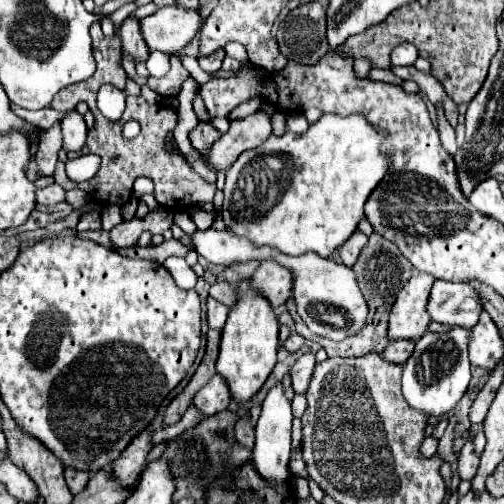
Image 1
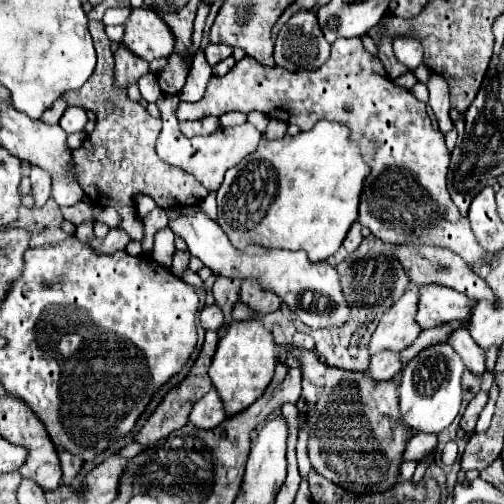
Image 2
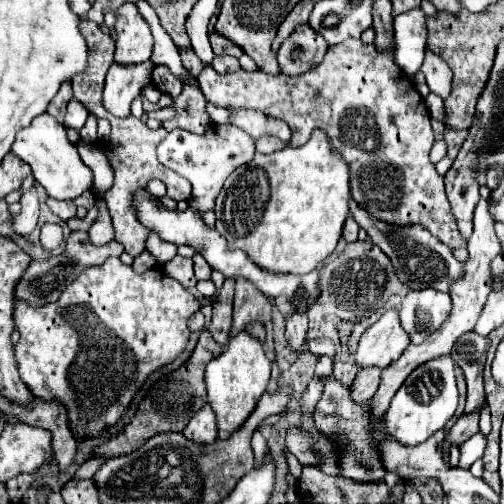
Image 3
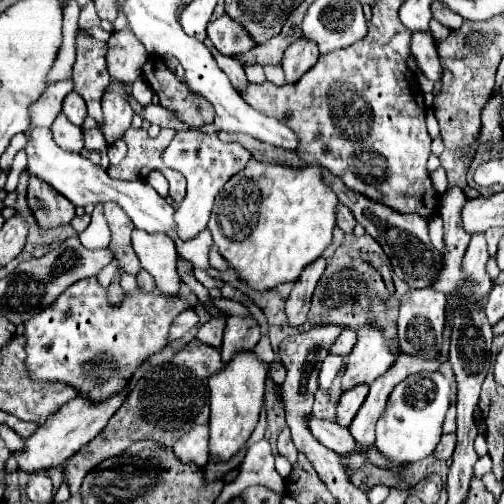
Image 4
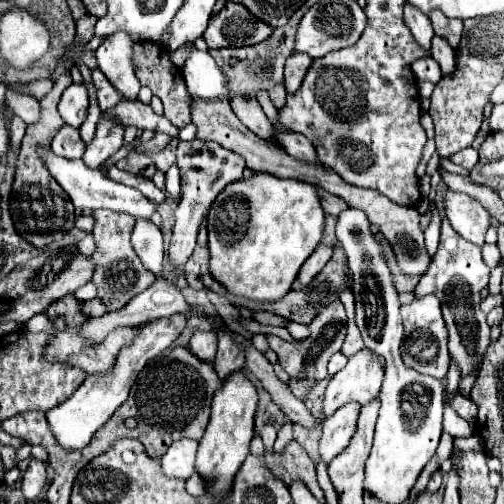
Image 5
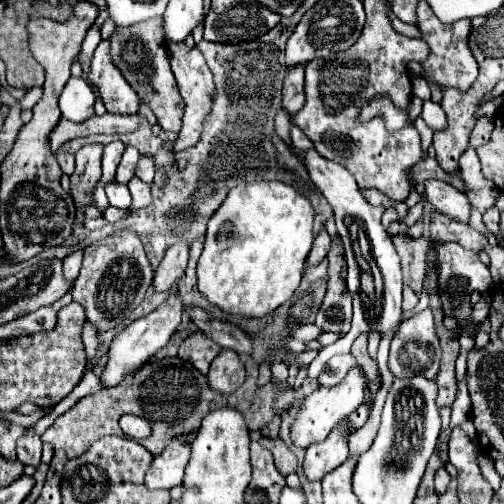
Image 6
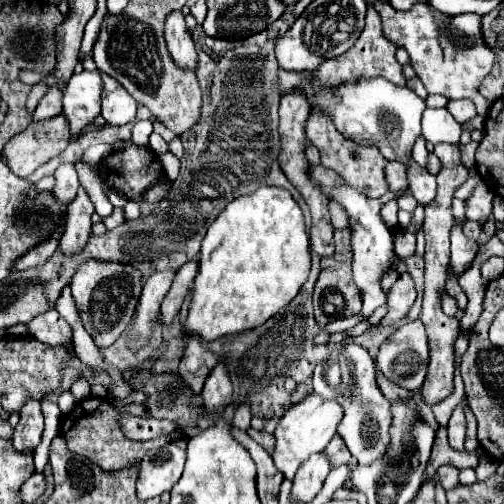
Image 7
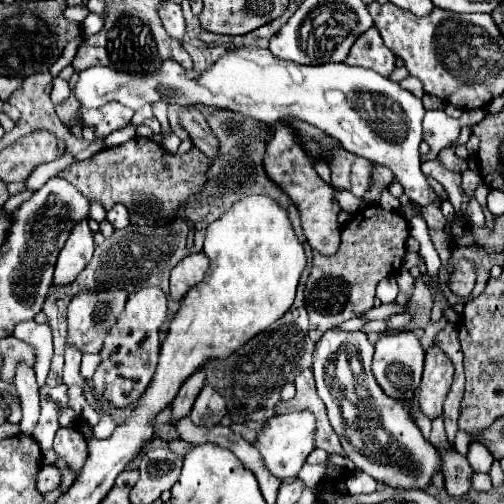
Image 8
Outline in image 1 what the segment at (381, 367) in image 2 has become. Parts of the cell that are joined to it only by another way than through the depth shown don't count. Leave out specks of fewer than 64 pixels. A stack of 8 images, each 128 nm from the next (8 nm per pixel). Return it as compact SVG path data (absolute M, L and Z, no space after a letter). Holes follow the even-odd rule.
M396 340L396 342L390 342L380 356L386 362L392 362L392 364L404 364L404 360L408 360L408 356L412 354L414 344L416 344L414 340Z

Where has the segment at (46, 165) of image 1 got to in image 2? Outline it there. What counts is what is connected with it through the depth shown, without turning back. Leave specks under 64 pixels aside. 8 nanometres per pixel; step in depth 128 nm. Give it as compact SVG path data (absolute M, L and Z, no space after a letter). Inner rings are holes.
M32 166L30 182L32 182L32 198L34 198L34 206L32 208L38 210L50 198L50 174L46 170L42 170L42 168Z

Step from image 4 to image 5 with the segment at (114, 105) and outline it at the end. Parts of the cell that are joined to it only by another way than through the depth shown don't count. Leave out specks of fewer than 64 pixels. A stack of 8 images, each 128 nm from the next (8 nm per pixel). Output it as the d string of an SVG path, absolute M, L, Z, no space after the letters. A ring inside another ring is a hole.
M104 116L98 122L94 140L86 146L86 152L82 156L84 164L88 164L88 168L100 168L110 156L114 156L120 150L122 142L124 142L124 126Z

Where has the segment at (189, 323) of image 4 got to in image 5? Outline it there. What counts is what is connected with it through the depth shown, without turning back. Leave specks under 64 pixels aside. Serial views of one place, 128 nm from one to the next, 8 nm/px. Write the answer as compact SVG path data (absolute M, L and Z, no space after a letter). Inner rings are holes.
M184 314L146 322L144 326L140 326L140 336L136 336L136 340L132 340L132 344L128 344L128 348L120 348L120 356L116 356L116 364L114 364L112 372L106 372L104 376L88 376L84 380L84 384L64 404L47 411L46 418L54 436L60 442L60 446L66 450L84 448L88 444L88 440L92 438L92 434L98 428L102 428L102 424L114 414L114 410L118 406L122 406L126 402L128 392L130 392L138 372L146 366L146 362L156 358L162 350L166 350L180 336L184 326L186 326ZM76 404L78 404L78 412L76 412Z

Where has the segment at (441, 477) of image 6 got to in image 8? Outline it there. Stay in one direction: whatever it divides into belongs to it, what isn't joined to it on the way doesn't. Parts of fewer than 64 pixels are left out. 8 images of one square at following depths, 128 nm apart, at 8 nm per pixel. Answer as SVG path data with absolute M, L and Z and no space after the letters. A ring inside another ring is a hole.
M442 452L442 466L444 466L444 488L450 496L462 498L464 494L470 492L470 480L474 470L470 468L468 460L460 456L458 452Z

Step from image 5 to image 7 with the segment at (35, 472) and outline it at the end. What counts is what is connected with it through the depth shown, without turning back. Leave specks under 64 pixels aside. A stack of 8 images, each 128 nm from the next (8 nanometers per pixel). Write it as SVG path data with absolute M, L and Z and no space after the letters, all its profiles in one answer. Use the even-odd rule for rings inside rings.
M28 398L24 408L20 408L20 422L14 430L14 448L18 452L34 452L40 444L40 436L44 430L44 416L40 410L40 402Z

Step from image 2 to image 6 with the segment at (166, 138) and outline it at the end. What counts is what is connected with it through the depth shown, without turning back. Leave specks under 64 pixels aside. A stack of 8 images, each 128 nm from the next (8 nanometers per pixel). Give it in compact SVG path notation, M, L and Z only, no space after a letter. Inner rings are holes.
M174 244L162 258L160 266L154 270L152 280L154 292L164 292L174 282L178 282L184 276L186 262L188 262L188 244Z

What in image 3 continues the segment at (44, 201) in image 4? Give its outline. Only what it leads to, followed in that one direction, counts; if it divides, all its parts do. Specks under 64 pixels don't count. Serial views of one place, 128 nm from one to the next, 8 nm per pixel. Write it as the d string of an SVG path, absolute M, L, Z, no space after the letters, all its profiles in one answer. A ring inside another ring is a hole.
M48 198L46 200L48 208L62 220L70 220L76 216L76 204L74 202L60 202L60 200L54 200L54 198Z

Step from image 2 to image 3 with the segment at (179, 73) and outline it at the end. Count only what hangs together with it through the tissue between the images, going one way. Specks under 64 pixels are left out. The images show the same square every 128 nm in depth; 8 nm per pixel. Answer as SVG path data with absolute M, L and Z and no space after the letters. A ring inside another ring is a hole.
M154 66L154 70L152 70L152 84L160 92L164 92L164 94L168 94L172 98L180 96L180 92L182 92L182 84L170 74L170 70L166 66Z

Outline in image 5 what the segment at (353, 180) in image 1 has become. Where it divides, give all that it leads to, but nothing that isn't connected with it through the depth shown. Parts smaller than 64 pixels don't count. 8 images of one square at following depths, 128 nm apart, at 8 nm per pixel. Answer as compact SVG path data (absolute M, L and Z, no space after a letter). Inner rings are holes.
M254 174L228 184L208 212L208 252L210 276L228 292L258 302L282 300L304 260L320 244L324 230L324 210L312 184Z

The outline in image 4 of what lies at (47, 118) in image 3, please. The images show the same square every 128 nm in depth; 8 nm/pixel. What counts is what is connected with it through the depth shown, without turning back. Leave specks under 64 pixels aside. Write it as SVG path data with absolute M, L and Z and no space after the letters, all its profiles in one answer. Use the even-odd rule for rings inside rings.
M34 128L30 134L30 140L26 144L28 154L28 170L30 174L38 176L40 180L52 184L62 196L66 196L74 206L88 206L88 204L104 204L104 202L116 202L134 222L138 230L146 232L174 232L174 208L166 204L166 200L144 180L134 182L120 182L112 180L102 166L92 164L88 158L62 150L54 140L50 128Z

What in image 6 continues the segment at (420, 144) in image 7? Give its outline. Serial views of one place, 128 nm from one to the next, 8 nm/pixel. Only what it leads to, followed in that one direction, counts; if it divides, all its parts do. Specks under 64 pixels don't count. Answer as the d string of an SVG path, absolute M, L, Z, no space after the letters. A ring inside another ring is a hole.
M418 118L416 120L416 130L418 130L418 134L420 134L420 140L422 140L422 150L426 152L428 150L428 146L432 144L432 130L422 122L422 118Z

